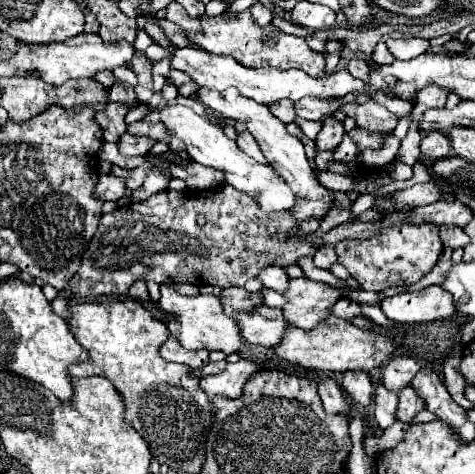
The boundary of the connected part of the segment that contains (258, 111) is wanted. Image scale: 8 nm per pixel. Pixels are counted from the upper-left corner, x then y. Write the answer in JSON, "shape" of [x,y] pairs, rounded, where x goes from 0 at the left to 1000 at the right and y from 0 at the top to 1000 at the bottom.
{"shape":[[[425,186],[417,194],[417,211],[438,232],[446,232],[455,245],[480,245],[480,249],[509,253],[509,257],[522,262],[522,278],[547,304],[547,316],[556,321],[556,329],[564,333],[573,354],[581,354],[589,363],[589,371],[602,380],[602,388],[615,397],[615,405],[623,414],[623,426],[619,426],[619,435],[611,443],[611,456],[619,464],[640,464],[648,456],[665,456],[665,460],[682,460],[686,456],[686,447],[695,443],[695,426],[699,426],[691,401],[661,376],[661,359],[648,346],[648,333],[644,333],[636,300],[602,278],[602,262],[589,257],[585,249],[577,249],[568,241],[564,224],[539,219],[535,211],[522,211],[522,207],[505,203],[505,194],[497,194],[497,186],[476,186],[476,190],[467,190],[467,198]]]}

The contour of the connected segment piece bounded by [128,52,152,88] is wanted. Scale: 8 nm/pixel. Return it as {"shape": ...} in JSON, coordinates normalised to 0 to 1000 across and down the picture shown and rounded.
{"shape":[[[286,110],[286,131],[274,135],[269,143],[278,143],[291,160],[291,177],[295,181],[307,181],[307,186],[320,186],[320,165],[316,165],[316,143],[320,143],[320,131],[303,118],[303,110]]]}

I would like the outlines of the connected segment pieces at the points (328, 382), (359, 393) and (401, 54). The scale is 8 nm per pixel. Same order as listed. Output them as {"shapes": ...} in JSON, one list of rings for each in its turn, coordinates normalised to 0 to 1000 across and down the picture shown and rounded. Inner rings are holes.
{"shapes":[[[[699,797],[674,802],[669,806],[669,831],[674,831],[674,844],[678,844],[686,869],[733,873],[733,857],[720,840],[720,827],[716,827],[716,814],[712,814],[707,802],[699,802]]],[[[724,785],[720,793],[720,819],[762,857],[771,861],[783,848],[787,819],[779,806],[779,793],[771,785]]],[[[867,80],[867,84],[813,84],[817,93],[817,105],[838,122],[838,127],[867,127],[884,114],[893,114],[905,93],[897,84],[884,84],[884,80]]]]}

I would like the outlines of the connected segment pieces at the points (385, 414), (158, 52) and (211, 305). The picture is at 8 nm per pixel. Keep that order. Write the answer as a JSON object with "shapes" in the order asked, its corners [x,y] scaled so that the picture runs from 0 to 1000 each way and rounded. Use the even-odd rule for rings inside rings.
{"shapes":[[[[804,810],[792,819],[792,835],[787,835],[787,878],[796,899],[804,899],[804,907],[813,907],[817,899],[825,899],[838,882],[834,882],[834,861],[838,861],[838,835],[817,827]]],[[[320,91],[318,97],[305,108],[307,118],[322,131],[335,131],[349,122],[356,129],[362,124],[362,116],[354,105],[343,103],[339,97],[331,97],[328,91]]],[[[337,603],[337,650],[341,658],[362,658],[375,667],[379,679],[379,705],[375,717],[387,734],[396,738],[438,738],[438,743],[472,743],[472,747],[493,747],[509,730],[505,713],[505,688],[493,671],[472,662],[472,646],[455,624],[442,620],[421,620],[421,624],[379,624],[366,608],[358,603]]]]}

